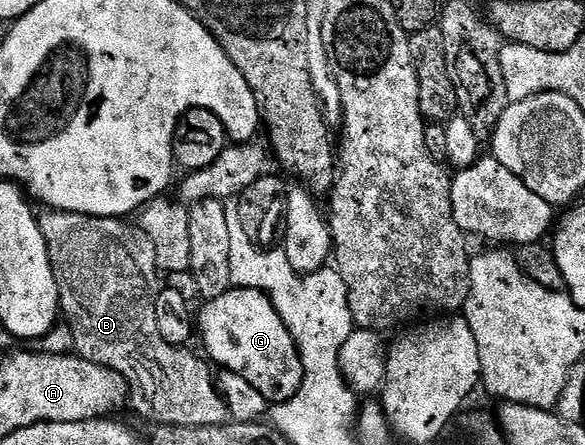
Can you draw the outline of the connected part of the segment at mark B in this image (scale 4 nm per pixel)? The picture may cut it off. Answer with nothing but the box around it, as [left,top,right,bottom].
[38,209,229,427]

